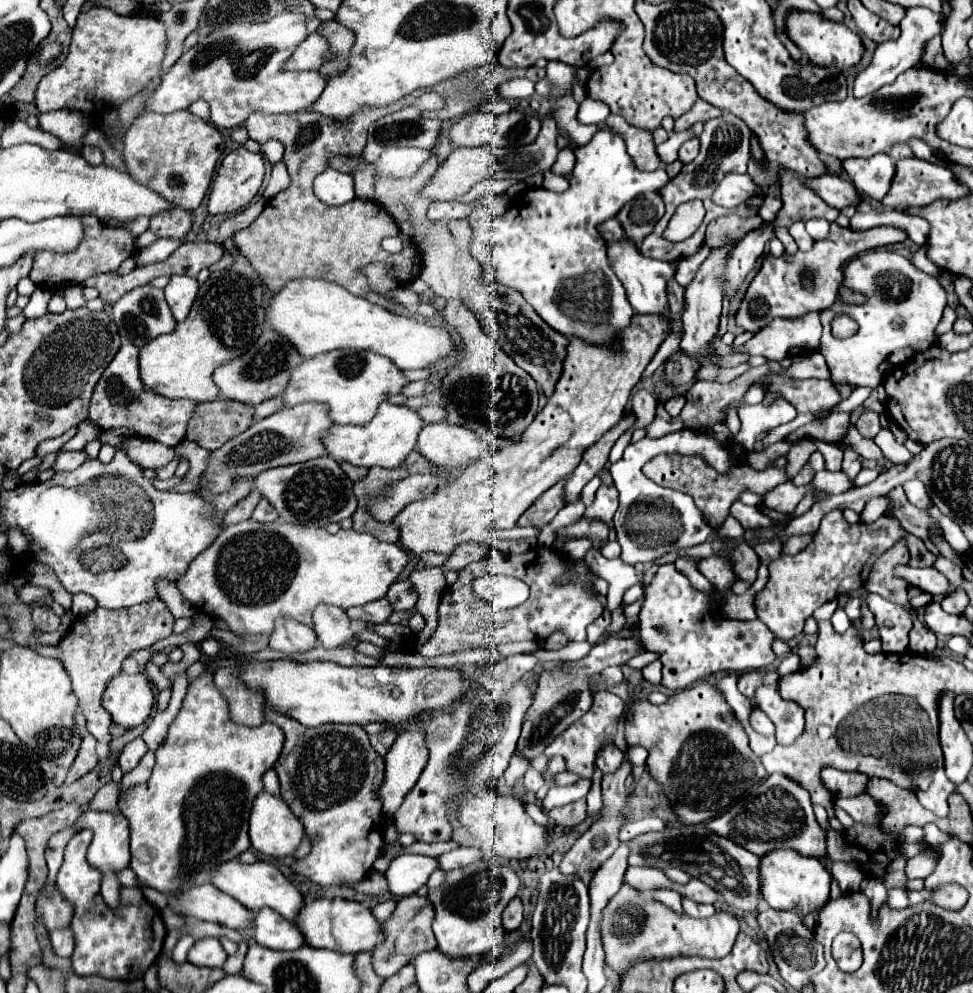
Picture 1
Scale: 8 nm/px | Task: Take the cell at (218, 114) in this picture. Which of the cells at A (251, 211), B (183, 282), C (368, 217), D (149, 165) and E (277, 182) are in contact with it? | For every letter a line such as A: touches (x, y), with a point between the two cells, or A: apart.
A: apart
B: apart
C: touches (272, 114)
D: touches (165, 113)
E: apart

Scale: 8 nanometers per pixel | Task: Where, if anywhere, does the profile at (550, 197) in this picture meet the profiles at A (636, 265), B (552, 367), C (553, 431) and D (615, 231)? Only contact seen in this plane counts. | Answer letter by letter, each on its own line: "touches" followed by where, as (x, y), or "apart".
A: touches (619, 279)
B: touches (536, 314)
C: touches (605, 346)
D: touches (599, 231)

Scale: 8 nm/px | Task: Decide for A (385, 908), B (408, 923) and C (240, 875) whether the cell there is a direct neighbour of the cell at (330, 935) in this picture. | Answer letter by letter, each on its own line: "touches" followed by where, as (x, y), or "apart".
A: touches (374, 916)
B: touches (382, 938)
C: touches (299, 909)

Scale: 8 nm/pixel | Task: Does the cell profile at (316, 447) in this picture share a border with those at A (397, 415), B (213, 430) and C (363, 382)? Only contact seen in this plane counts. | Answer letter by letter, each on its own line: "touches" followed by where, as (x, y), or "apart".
A: touches (322, 440)
B: touches (233, 437)
C: touches (313, 402)

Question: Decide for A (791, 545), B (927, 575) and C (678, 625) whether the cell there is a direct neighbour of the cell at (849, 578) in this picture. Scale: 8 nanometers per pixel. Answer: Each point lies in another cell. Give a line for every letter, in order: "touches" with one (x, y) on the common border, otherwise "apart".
A: touches (800, 550)
B: touches (918, 567)
C: touches (767, 626)

